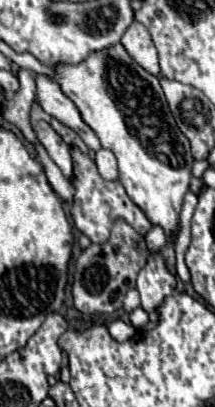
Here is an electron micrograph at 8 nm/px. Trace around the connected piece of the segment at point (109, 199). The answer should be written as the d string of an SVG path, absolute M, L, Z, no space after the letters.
M73 147L73 161L75 161L75 175L71 179L73 187L75 187L75 195L71 201L71 217L75 227L87 235L91 239L91 243L105 243L111 231L111 225L117 217L125 219L133 229L137 229L137 233L145 235L151 229L151 221L145 217L145 213L129 199L129 195L125 193L123 185L119 181L105 181L99 171L97 165L89 159L89 155L83 155L77 147Z

